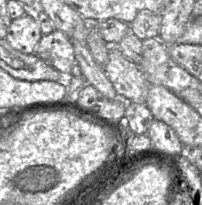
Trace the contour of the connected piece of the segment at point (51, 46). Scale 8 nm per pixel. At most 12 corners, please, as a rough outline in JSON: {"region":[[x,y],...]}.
{"region":[[59,30],[43,35],[34,54],[64,75],[76,62]]}

